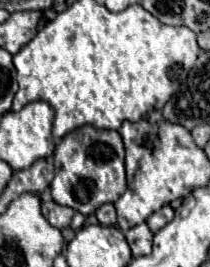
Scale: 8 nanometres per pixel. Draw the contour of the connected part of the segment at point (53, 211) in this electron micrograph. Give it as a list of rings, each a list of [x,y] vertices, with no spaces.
[[[49,192],[41,196],[41,208],[43,208],[43,214],[45,214],[45,210],[47,210],[47,220],[49,220],[49,224],[55,226],[55,228],[59,228],[59,230],[61,230],[61,228],[67,228],[67,226],[71,224],[73,214],[75,214],[71,208],[53,202],[53,198],[51,198]]]

